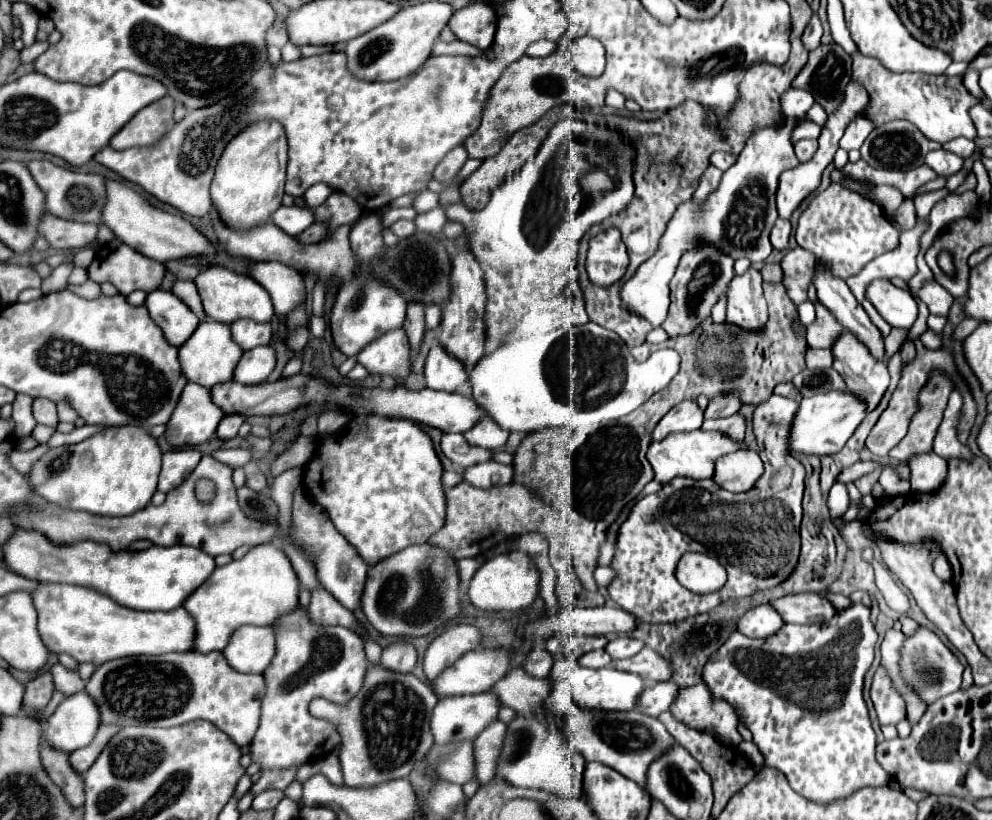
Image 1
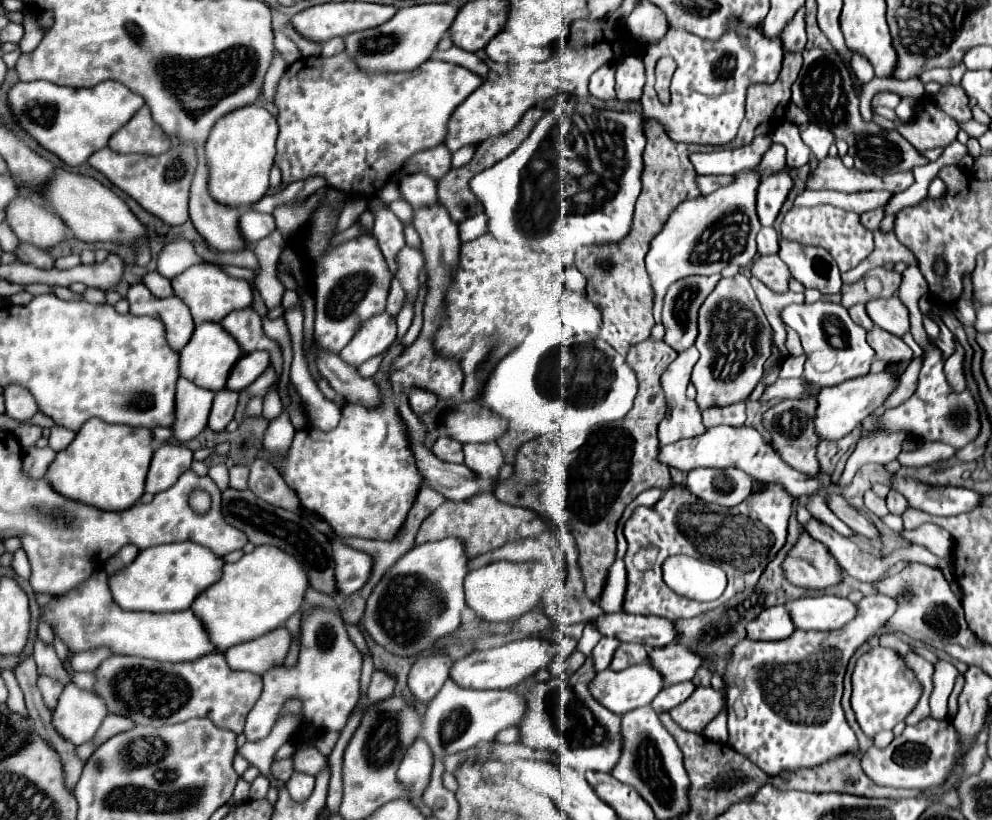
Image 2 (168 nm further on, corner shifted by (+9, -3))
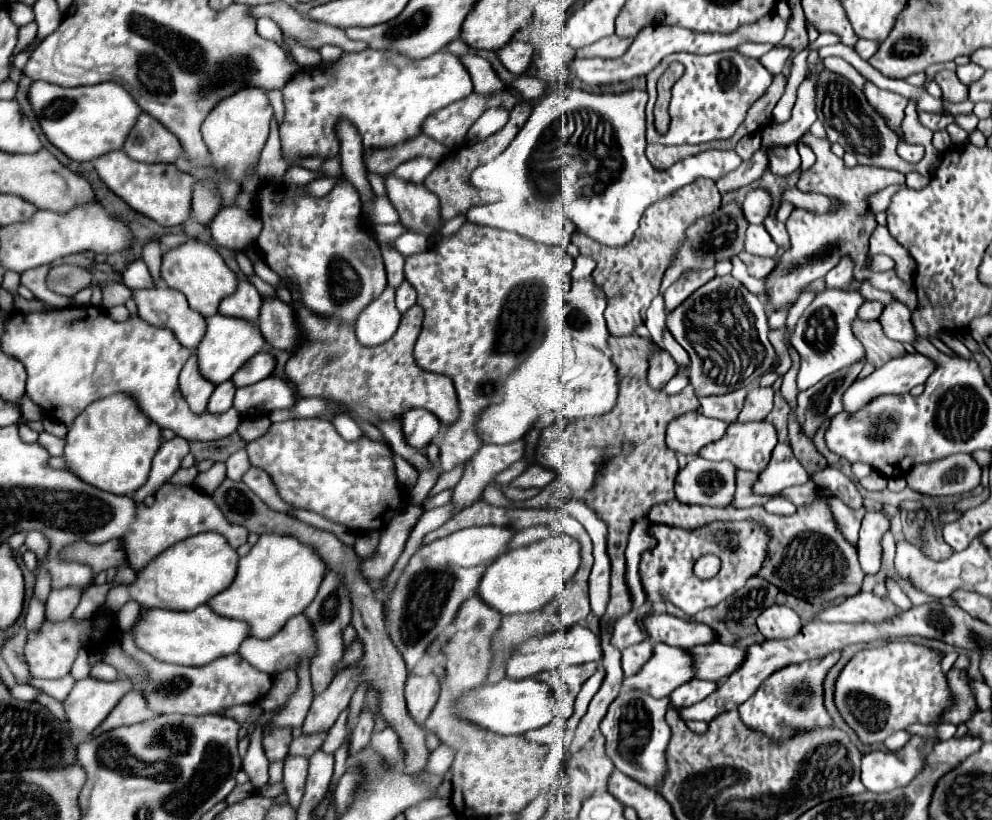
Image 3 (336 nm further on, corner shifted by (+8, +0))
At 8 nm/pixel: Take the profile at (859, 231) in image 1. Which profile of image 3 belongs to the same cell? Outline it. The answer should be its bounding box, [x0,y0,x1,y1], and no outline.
[826,255,854,289]

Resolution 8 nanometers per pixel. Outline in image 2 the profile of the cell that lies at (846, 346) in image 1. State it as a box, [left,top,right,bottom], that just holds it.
[781,300,875,388]

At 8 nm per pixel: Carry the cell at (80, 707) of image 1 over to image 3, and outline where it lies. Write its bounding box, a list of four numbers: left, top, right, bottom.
[62,677,132,735]

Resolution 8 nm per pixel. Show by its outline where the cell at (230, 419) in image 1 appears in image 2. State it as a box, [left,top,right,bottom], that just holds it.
[209,390,237,432]

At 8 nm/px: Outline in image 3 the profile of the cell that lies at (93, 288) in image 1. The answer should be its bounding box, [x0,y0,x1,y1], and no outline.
[102,283,130,309]

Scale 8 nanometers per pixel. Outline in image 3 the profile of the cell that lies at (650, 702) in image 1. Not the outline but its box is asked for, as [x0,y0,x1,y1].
[668,679,716,707]

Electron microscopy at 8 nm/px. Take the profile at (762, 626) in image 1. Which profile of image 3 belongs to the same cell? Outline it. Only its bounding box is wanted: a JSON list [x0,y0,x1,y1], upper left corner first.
[756,605,802,639]

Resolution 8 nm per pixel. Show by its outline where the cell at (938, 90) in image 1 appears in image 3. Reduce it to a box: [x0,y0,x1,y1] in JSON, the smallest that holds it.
[864,83,906,129]

